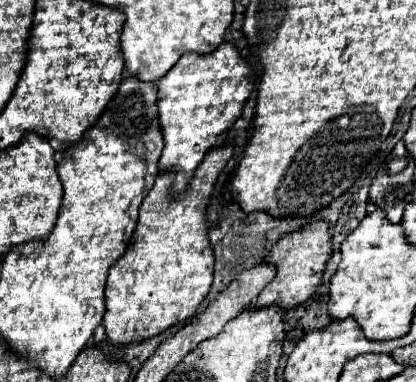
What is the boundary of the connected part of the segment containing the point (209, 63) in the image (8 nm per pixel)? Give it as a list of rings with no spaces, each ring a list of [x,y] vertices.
[[[223,42],[215,52],[205,56],[193,52],[183,54],[179,62],[159,80],[157,110],[165,142],[159,158],[159,170],[175,174],[175,182],[169,190],[171,198],[185,190],[203,156],[217,144],[219,134],[229,130],[241,116],[243,104],[253,90],[251,76],[253,70],[239,58],[237,48]]]

